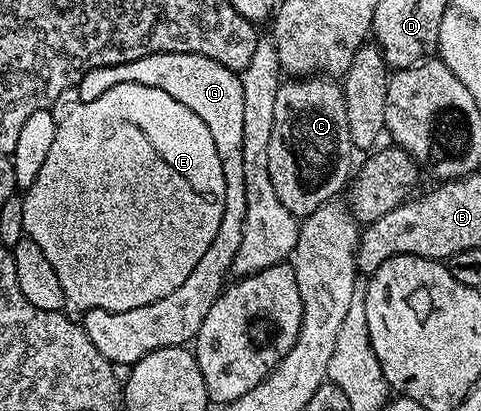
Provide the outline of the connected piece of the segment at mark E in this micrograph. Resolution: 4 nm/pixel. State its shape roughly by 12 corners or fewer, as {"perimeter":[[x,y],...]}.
{"perimeter":[[138,82],[60,115],[23,234],[69,306],[171,296],[219,232],[211,128]]}

